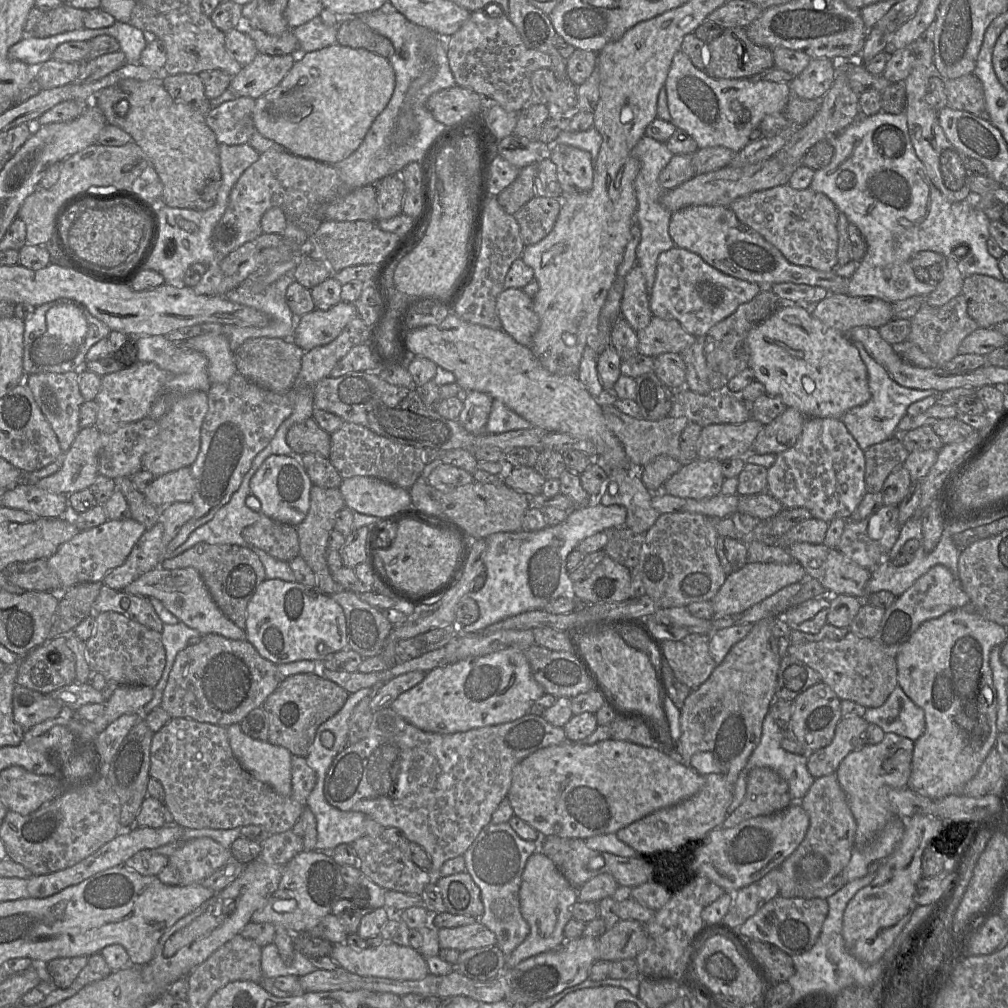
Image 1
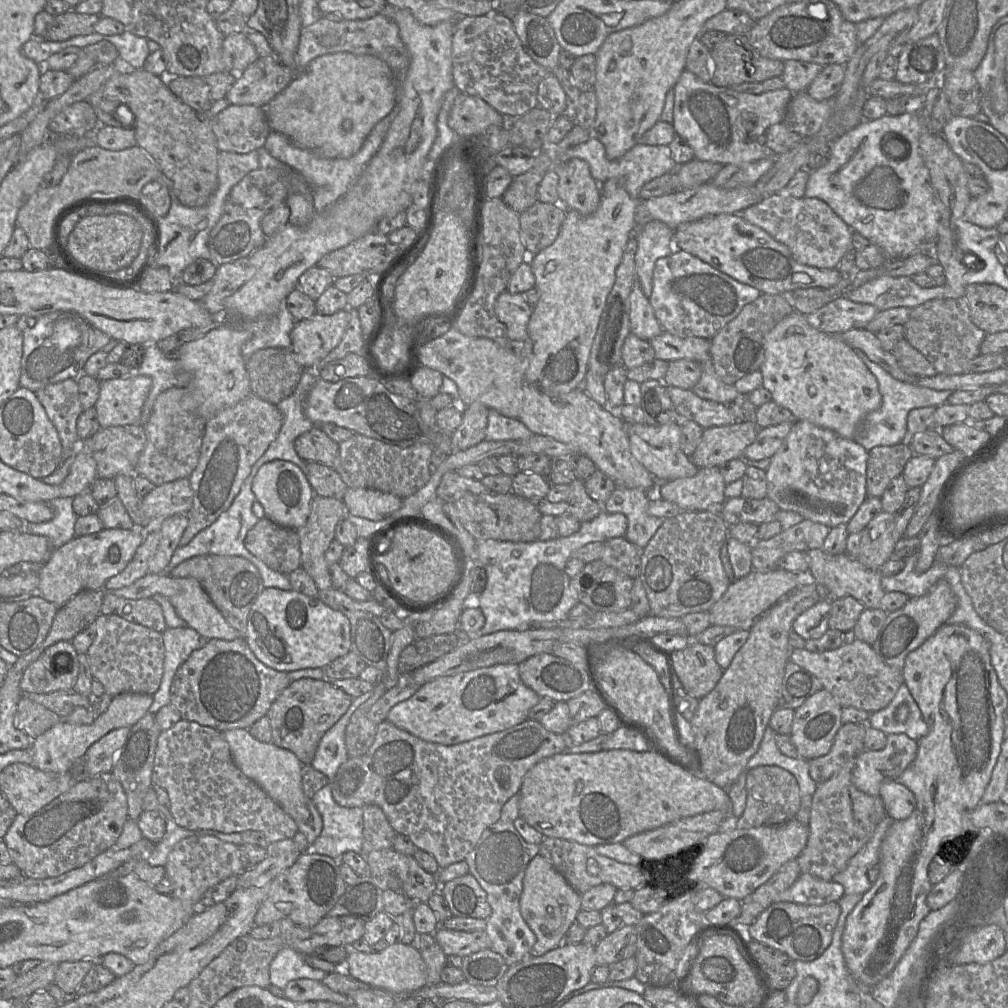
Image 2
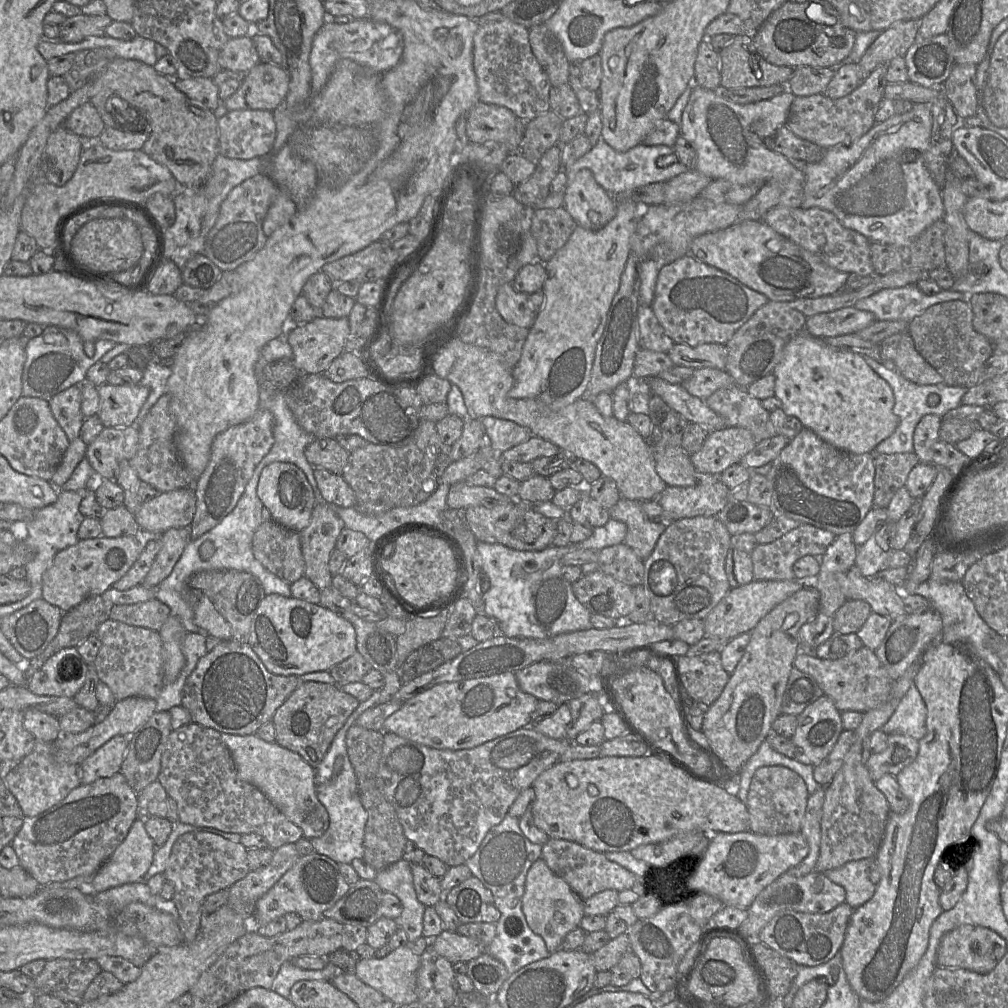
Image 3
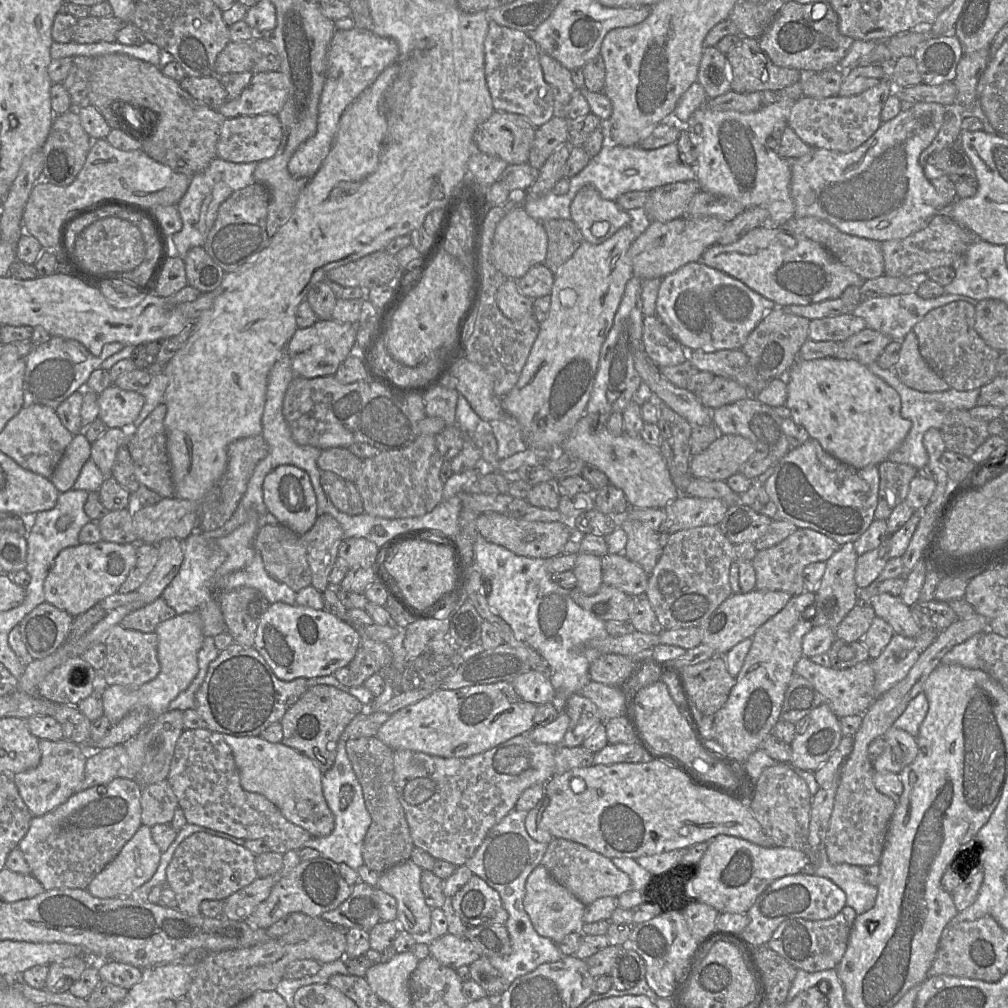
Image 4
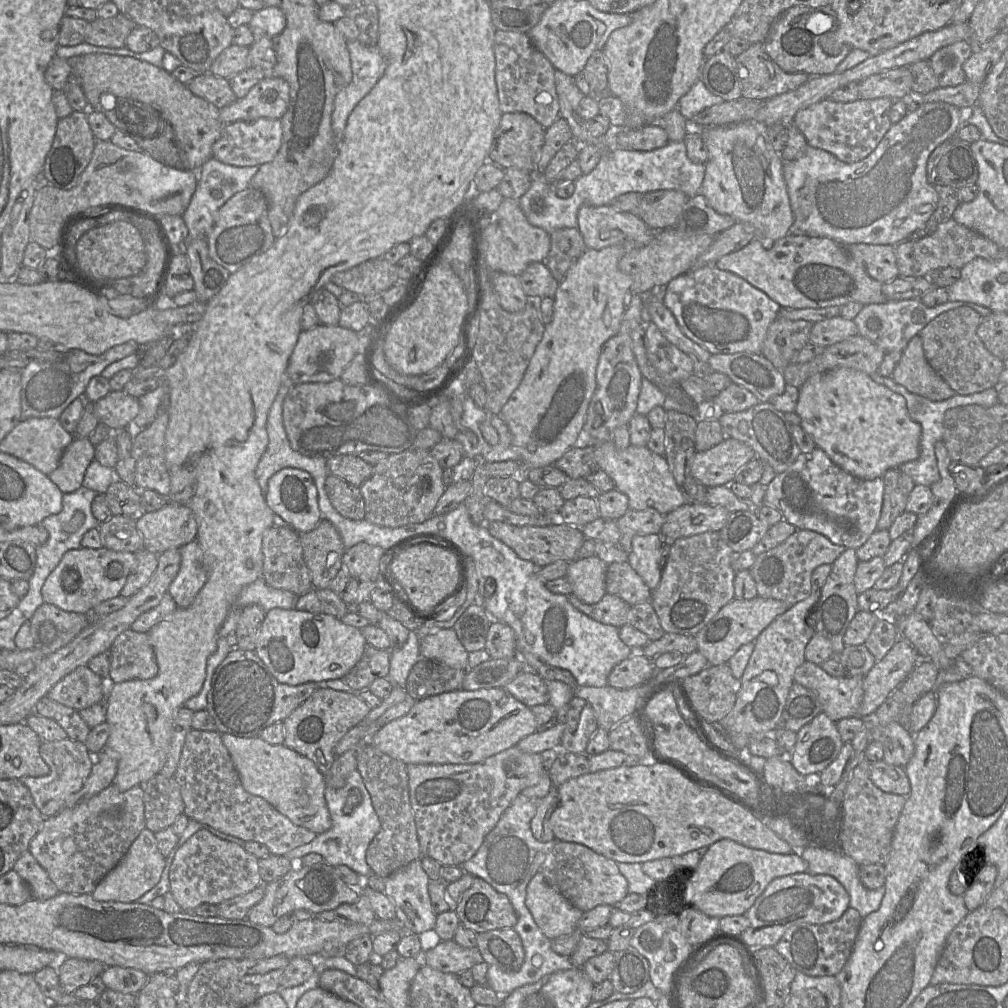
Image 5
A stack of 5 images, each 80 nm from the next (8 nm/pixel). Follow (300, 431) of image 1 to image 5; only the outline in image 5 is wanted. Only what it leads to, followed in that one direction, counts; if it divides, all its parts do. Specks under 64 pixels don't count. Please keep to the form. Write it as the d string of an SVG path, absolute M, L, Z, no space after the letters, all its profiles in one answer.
M338 455L327 459L330 474L360 487L373 473L373 466L356 455Z

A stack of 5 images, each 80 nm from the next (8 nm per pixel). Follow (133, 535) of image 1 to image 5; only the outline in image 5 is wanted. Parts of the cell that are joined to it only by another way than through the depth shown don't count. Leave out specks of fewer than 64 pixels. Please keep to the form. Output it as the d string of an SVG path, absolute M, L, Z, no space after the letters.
M104 547L69 550L45 580L41 589L43 600L64 611L90 614L101 602L121 595L135 563L136 553L131 552L116 552Z

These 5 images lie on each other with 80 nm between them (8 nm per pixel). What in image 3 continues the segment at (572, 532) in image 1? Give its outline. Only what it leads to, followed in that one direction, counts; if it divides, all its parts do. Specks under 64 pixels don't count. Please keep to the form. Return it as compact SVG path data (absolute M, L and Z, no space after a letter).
M610 518L604 526L592 529L591 536L579 544L570 543L563 547L550 545L541 551L519 551L501 544L477 540L476 548L480 557L480 567L487 574L487 583L483 588L482 601L488 617L495 620L498 633L508 637L545 639L563 633L592 628L591 612L578 601L571 590L571 583L563 578L560 559L572 550L590 549L599 552L605 547L623 543L626 534L626 525Z

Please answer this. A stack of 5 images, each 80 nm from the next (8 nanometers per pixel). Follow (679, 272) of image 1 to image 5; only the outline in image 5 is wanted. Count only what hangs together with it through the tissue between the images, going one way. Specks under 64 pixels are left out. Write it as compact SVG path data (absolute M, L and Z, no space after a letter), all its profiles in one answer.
M716 266L681 274L665 286L664 305L672 312L682 333L709 353L761 354L770 324L781 306L741 277Z

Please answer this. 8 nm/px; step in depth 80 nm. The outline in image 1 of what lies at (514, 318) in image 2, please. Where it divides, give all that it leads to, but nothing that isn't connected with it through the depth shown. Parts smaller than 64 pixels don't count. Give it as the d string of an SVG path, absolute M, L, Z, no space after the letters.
M504 289L497 297L496 311L502 330L517 343L530 347L539 327L532 299L522 289Z

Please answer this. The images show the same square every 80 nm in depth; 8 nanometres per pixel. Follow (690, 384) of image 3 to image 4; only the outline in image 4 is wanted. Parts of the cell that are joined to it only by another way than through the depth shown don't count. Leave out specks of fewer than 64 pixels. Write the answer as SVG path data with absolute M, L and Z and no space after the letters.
M718 375L697 393L701 403L711 409L735 403L749 396L752 394L739 383Z

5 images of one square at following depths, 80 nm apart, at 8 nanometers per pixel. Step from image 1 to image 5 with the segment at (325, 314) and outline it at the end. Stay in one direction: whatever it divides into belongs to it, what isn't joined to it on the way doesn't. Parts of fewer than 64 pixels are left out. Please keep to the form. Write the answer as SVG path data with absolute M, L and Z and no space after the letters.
M318 324L311 330L302 330L289 359L287 376L295 385L340 379L344 369L356 357L357 344L357 333L339 325Z

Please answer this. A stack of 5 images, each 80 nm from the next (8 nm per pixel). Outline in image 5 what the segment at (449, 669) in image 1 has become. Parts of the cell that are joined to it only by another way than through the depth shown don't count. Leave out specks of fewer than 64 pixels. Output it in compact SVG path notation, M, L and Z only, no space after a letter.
M505 688L456 690L417 701L404 716L381 727L370 744L405 765L474 764L516 746L520 740L535 731L536 721L531 709L516 700Z

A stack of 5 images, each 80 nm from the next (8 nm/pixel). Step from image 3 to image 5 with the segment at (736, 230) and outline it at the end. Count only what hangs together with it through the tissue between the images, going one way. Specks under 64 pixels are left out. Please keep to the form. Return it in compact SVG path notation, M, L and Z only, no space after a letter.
M789 233L775 241L769 249L763 246L760 239L754 238L742 249L722 256L715 266L741 277L783 308L842 307L849 302L868 305L888 301L882 292L882 283L870 277L860 262L851 257L842 245L829 238Z

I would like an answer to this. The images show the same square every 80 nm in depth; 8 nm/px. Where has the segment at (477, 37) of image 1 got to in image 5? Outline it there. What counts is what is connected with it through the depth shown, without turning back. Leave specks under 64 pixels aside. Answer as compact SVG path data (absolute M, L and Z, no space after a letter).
M496 30L493 50L495 56L495 82L502 113L527 113L545 129L550 127L560 117L554 66L548 58L533 45L529 35L526 33Z

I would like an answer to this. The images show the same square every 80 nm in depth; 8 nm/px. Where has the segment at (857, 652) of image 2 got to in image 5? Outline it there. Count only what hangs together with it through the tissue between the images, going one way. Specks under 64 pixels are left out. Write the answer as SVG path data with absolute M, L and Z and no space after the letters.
M805 661L795 671L794 682L813 691L832 721L856 716L863 699L861 676L834 677L819 665Z

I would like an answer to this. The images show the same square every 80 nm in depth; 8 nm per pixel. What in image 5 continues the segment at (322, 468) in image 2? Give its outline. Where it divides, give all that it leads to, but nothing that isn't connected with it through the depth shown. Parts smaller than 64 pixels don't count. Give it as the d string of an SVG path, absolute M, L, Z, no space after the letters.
M329 474L325 480L325 490L332 506L342 516L352 520L365 519L365 502L358 486Z

